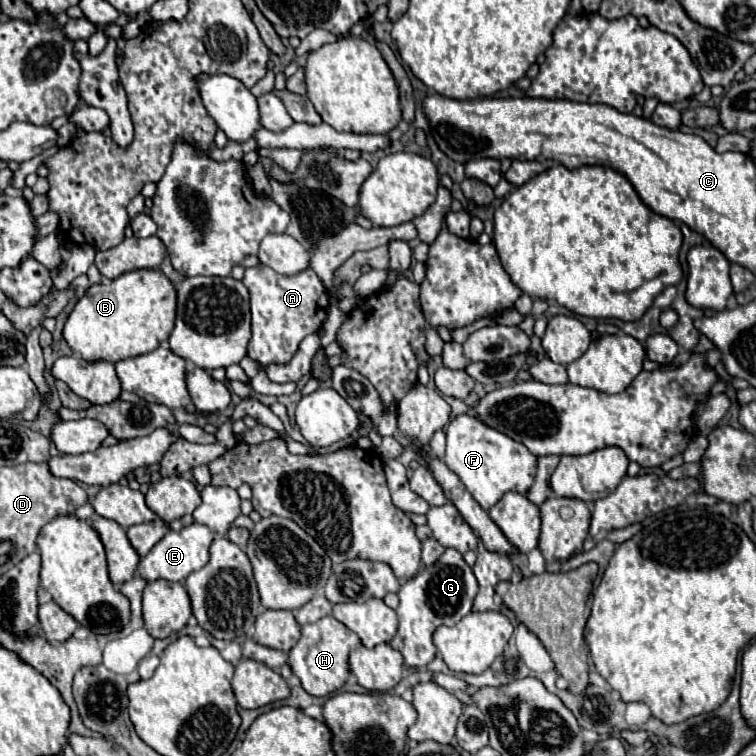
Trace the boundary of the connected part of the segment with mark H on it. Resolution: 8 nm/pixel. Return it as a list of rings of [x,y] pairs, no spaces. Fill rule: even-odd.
[[[332,615],[322,617],[318,623],[300,626],[300,641],[288,653],[288,665],[292,667],[292,673],[300,679],[304,691],[314,697],[326,697],[340,691],[348,677],[349,653],[361,645],[359,637],[348,627],[342,627],[342,623],[338,623],[338,619]]]

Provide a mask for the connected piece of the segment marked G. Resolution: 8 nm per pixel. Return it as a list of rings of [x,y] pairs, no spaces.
[[[446,549],[446,553],[438,559],[438,563],[424,567],[414,579],[402,583],[398,591],[400,605],[396,609],[400,619],[396,639],[400,641],[398,651],[404,657],[404,665],[426,667],[436,657],[432,633],[440,625],[454,625],[464,615],[468,615],[472,611],[476,591],[478,591],[476,577],[468,567],[468,563],[462,559],[462,553],[456,549]]]

